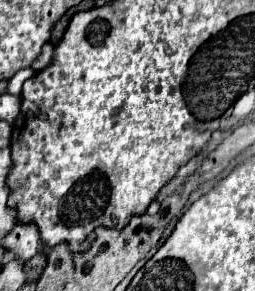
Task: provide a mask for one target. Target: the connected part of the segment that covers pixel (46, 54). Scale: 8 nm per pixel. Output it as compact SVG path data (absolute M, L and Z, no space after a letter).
M46 42L46 46L42 46L40 56L34 60L32 68L34 68L34 70L42 70L42 68L46 68L46 66L52 62L52 52L54 52L54 46L52 46L50 42Z

